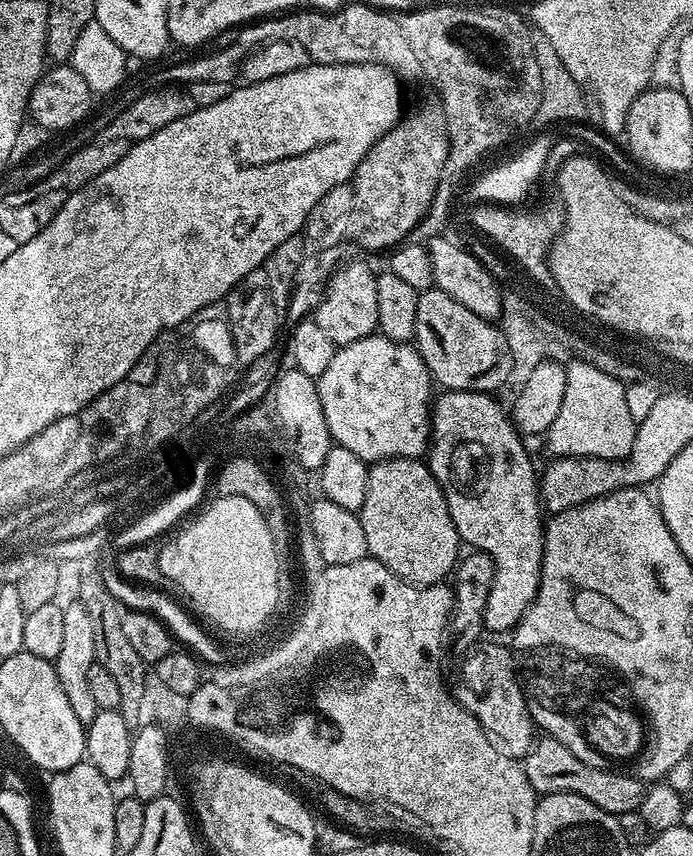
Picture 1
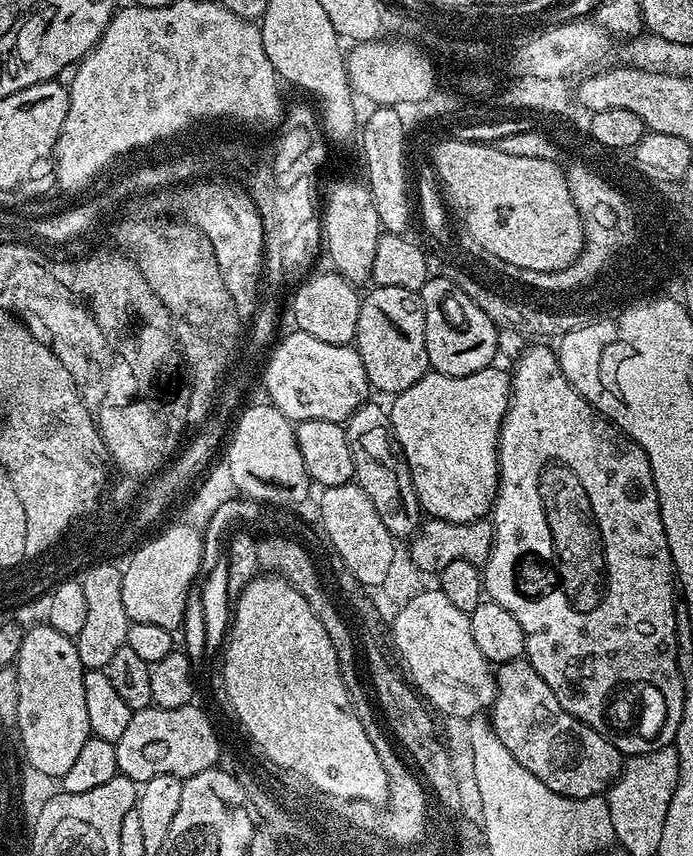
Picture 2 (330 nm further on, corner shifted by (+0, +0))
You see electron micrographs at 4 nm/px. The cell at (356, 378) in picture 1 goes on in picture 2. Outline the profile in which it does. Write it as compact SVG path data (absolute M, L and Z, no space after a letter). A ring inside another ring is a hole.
M297 330L290 331L284 341L271 349L266 363L263 365L264 388L268 391L267 399L272 407L277 408L282 415L293 422L301 420L321 420L344 424L360 409L360 405L369 399L370 385L366 378L366 370L362 366L362 358L356 353L355 347L331 345L321 339L312 338L310 334Z

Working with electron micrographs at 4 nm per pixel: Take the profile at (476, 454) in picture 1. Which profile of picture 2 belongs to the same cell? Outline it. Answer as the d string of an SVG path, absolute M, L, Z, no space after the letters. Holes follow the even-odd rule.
M489 366L465 376L447 376L430 370L390 404L392 435L410 466L410 478L421 509L431 519L469 524L485 519L491 513L496 488L500 484L500 464L496 453L500 449L500 423L512 399L509 373L496 367Z

